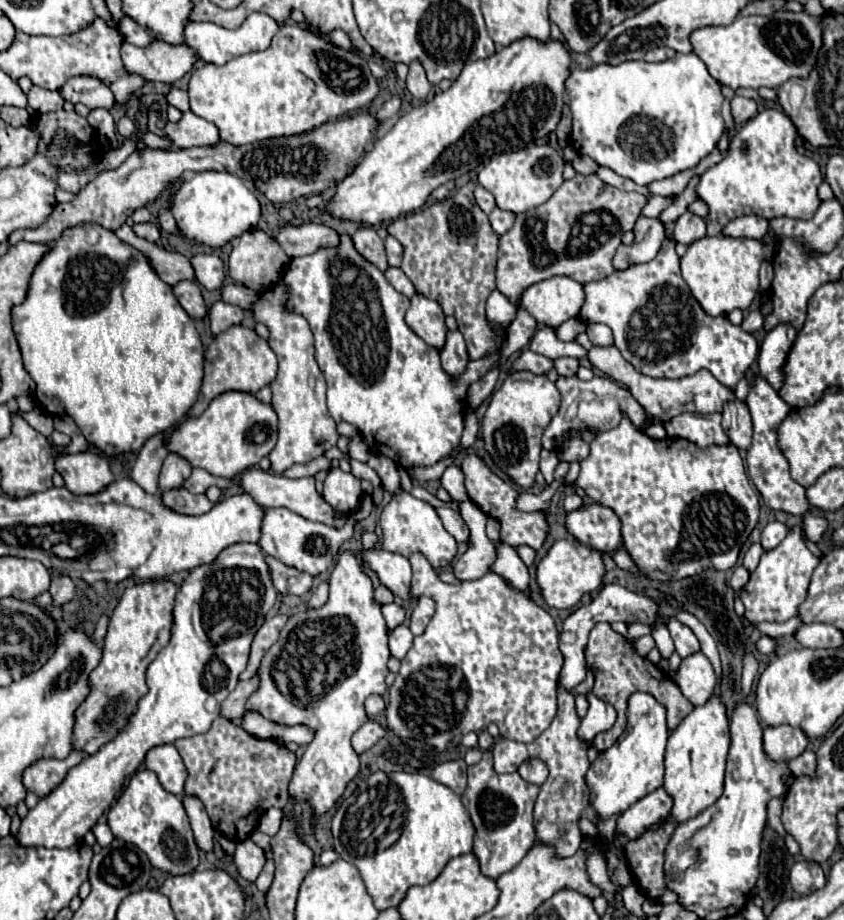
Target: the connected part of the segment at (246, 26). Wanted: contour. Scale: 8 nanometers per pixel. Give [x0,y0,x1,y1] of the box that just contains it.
[185,12,279,66]

